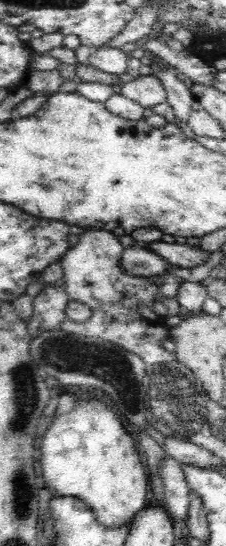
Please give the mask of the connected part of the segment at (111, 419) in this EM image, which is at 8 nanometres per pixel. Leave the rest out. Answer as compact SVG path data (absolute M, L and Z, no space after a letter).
M95 398L81 399L66 413L55 414L52 426L47 428L41 440L40 462L45 476L44 483L55 490L52 494L57 494L57 497L75 497L87 503L88 510L95 515L99 526L107 527L107 530L129 526L134 516L147 507L145 496L149 494L150 488L149 474L141 461L136 440L127 432L122 416Z

